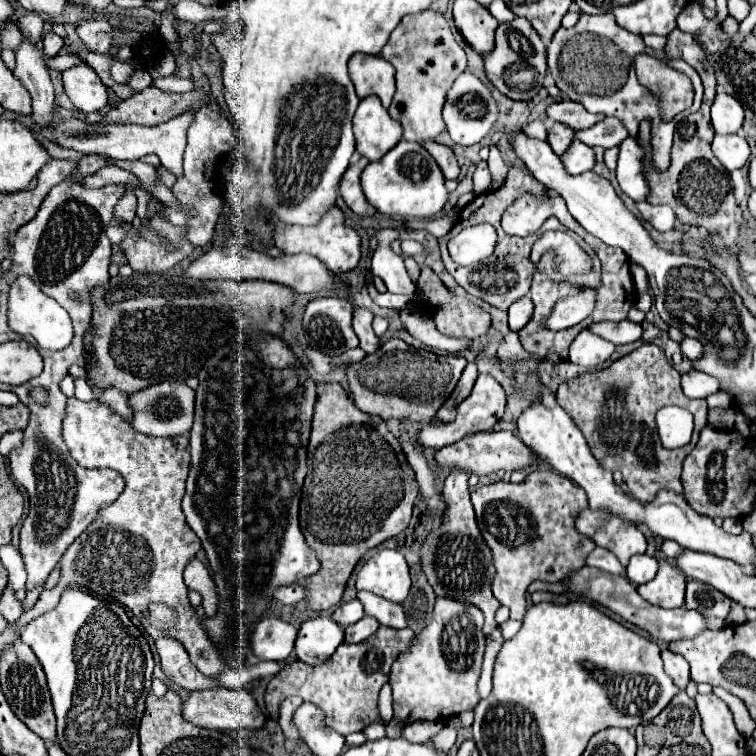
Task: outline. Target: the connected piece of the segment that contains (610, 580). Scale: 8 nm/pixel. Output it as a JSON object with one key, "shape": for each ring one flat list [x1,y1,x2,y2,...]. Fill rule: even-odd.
{"shape":[[582,567,580,571,576,571,576,575,566,579,564,583,570,587,570,593,610,609,612,613,620,615,624,621,634,623,640,629,646,629,654,639,662,639,662,641,670,643,670,641,676,641,676,639,686,639,686,637,698,635,700,631,706,629,706,619,698,611,688,611,686,607,660,609,660,607,644,601,636,593,636,587,624,575,612,575,612,573,594,569,594,567]]}

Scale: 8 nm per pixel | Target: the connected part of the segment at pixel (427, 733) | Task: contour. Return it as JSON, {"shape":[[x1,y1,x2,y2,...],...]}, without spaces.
{"shape":[[416,721,402,729,402,737,410,743,430,743,442,727,442,721]]}

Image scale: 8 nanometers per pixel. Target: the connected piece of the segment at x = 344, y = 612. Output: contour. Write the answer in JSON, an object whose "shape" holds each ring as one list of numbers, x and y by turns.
{"shape":[[352,599,352,601,336,607,336,611,332,615,332,619,336,623,342,623,342,627,348,627,348,625,360,621,362,617,364,617,364,607,362,607,362,603,358,599]]}

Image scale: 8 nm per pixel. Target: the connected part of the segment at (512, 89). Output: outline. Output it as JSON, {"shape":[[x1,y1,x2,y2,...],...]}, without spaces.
{"shape":[[516,17,510,23,502,23,496,29,496,47,484,55,484,69,490,83,514,101,530,101,544,87,544,77,548,71,546,65,546,45,528,19]]}

